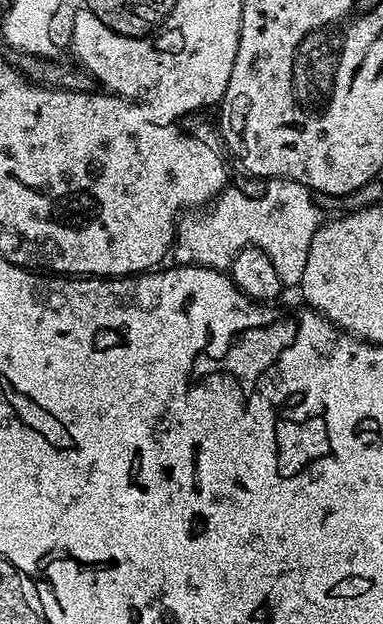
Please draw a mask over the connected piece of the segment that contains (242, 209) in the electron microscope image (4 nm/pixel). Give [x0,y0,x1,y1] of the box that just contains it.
[173,179,324,286]

